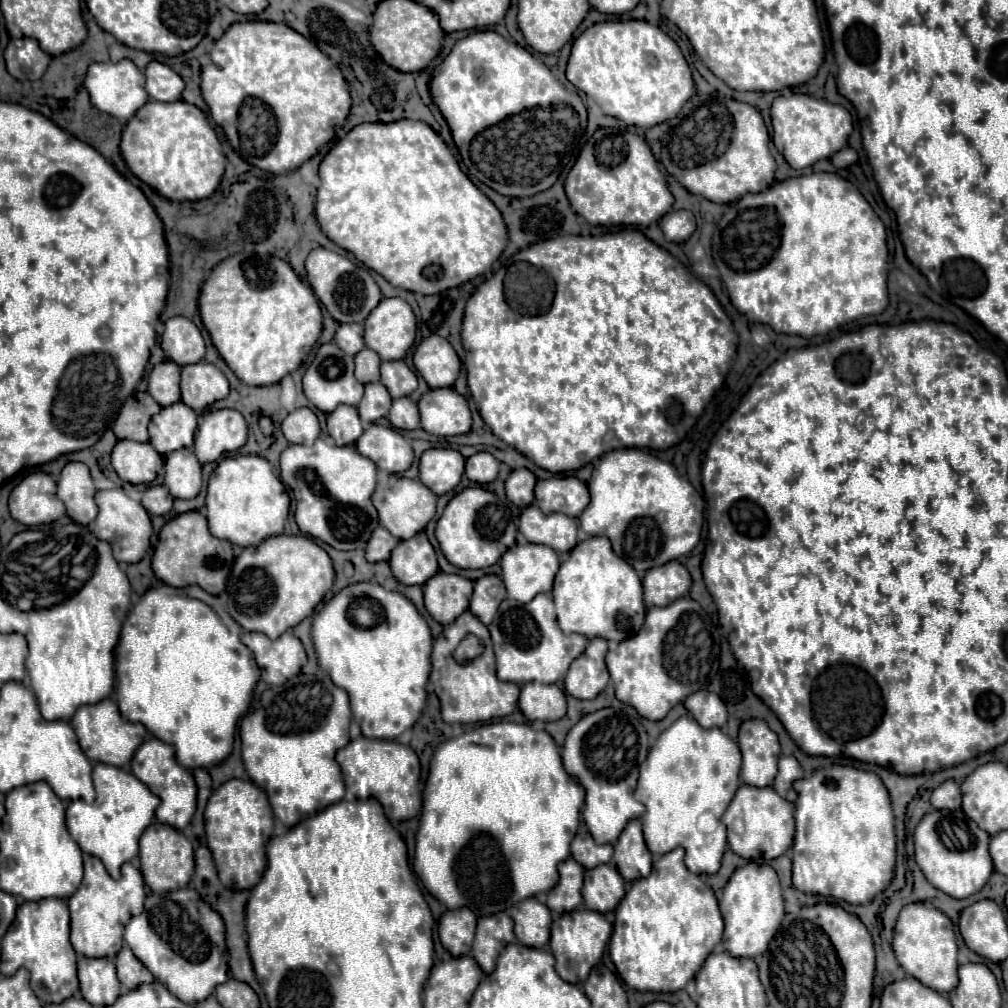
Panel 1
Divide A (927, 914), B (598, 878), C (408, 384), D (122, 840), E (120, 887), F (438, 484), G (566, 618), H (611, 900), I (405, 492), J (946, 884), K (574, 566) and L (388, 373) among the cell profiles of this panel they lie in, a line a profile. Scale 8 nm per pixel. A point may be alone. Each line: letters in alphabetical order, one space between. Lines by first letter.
A
B H
C L
D
E
F
G K
I
J

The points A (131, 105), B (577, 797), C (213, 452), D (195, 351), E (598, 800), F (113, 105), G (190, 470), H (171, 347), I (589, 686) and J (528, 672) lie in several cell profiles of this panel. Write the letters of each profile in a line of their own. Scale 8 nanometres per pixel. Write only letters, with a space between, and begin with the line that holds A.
A F
B
C
D H
E
G
I
J

